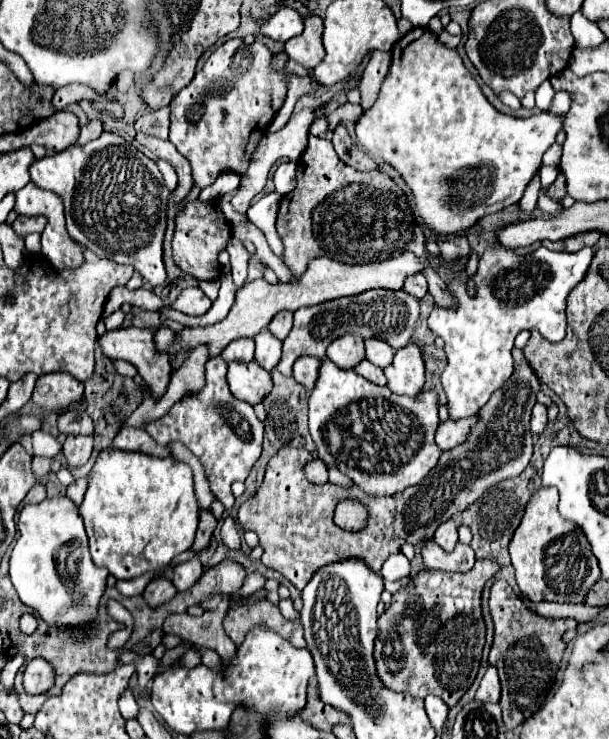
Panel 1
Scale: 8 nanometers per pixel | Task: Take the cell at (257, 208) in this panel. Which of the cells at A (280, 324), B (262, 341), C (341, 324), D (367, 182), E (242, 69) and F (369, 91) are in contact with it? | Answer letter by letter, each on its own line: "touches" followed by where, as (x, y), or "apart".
A: apart
B: apart
C: apart
D: touches (277, 232)
E: apart
F: apart

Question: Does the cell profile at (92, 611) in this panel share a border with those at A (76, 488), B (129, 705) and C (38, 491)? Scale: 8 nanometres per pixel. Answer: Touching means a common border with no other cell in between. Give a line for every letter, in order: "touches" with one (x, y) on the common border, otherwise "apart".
A: touches (71, 500)
B: apart
C: touches (33, 503)

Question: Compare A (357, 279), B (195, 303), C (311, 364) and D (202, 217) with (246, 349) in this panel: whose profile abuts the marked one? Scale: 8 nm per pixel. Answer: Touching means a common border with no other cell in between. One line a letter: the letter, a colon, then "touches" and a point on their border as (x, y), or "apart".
A: touches (234, 340)
B: apart
C: apart
D: apart

